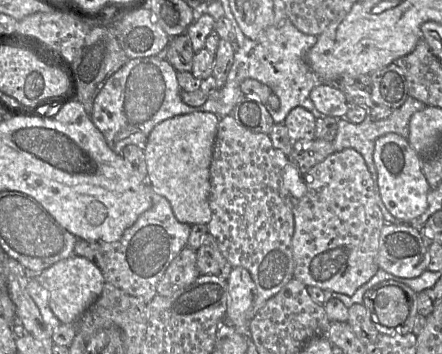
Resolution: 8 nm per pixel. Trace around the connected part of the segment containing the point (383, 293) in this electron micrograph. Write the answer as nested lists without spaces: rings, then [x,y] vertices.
[[[394,285],[379,288],[374,308],[379,323],[389,328],[404,323],[409,314],[409,304],[404,292]]]

